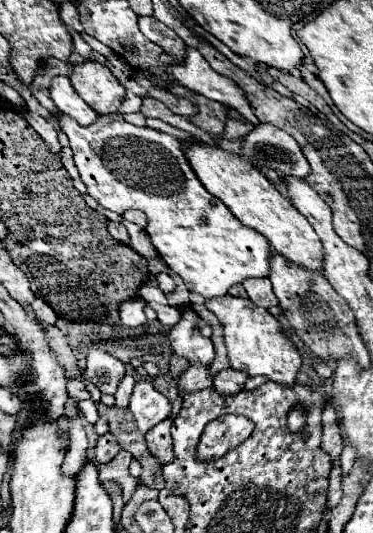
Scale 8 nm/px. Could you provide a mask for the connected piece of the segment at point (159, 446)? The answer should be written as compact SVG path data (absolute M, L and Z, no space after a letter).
M163 420L145 434L147 436L147 448L159 460L161 466L173 462L173 458L175 458L173 440L171 440L169 430L171 430L171 420Z

